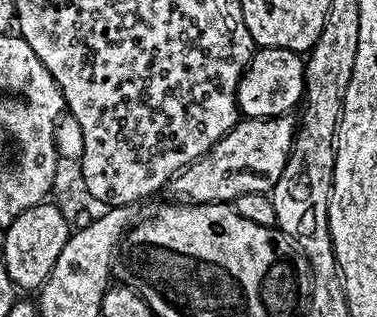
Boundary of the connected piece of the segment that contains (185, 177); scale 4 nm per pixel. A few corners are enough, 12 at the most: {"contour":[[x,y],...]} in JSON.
{"contour":[[243,118],[173,179],[174,197],[270,194],[297,122]]}

